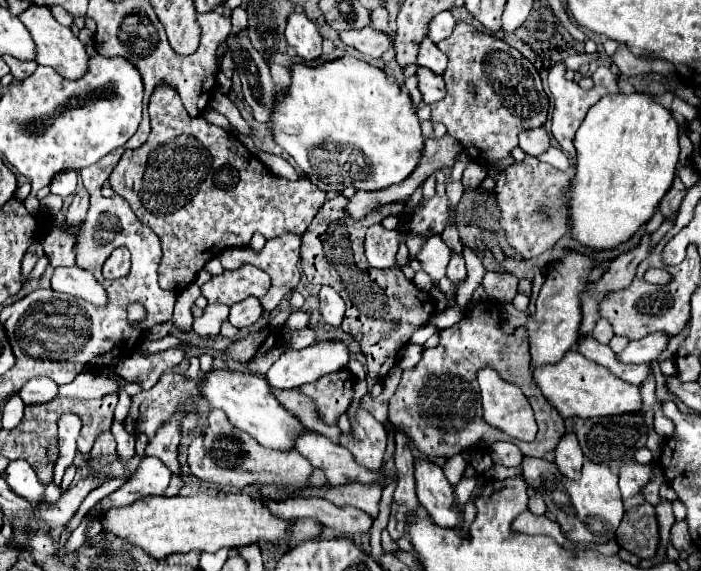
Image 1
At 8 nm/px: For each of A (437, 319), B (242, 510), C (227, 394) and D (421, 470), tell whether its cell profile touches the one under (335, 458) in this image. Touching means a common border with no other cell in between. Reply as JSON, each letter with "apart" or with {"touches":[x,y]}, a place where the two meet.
{"A":"apart","B":"apart","C":{"touches":[297,436]},"D":"apart"}

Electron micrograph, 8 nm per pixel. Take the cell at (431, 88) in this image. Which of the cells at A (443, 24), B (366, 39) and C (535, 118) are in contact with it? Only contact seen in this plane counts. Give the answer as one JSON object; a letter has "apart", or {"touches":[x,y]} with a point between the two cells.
{"A":"apart","B":"apart","C":{"touches":[445,90]}}

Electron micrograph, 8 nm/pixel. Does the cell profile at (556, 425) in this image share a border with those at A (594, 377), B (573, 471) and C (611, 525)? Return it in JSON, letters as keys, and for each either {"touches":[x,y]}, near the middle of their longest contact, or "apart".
{"A":{"touches":[553,407]},"B":{"touches":[558,441]},"C":{"touches":[533,456]}}

